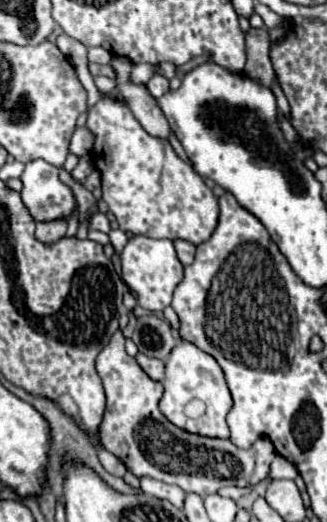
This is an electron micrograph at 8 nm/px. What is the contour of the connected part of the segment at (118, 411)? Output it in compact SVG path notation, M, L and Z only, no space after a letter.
M117 330L99 352L97 374L107 396L105 422L99 428L101 442L105 450L115 454L137 478L149 476L167 484L177 484L185 492L195 492L203 498L225 486L249 486L267 478L269 464L275 456L273 444L267 438L259 438L249 450L239 450L231 440L203 438L179 430L159 412L157 404L163 396L163 384L151 380L137 360L125 352L121 330Z

